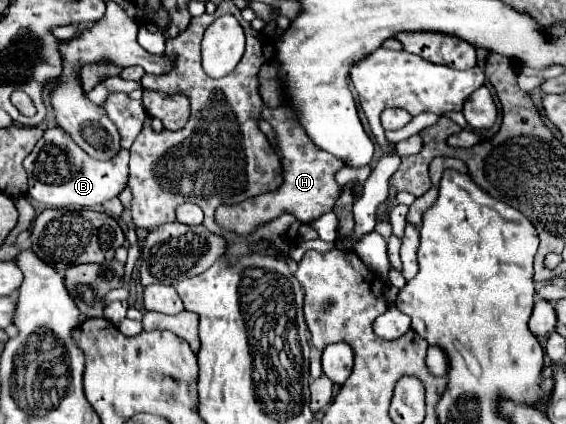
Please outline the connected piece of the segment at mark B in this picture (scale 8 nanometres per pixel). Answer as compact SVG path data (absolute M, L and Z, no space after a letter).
M62 127L46 129L34 151L23 161L28 173L28 195L48 207L100 207L126 187L129 159L128 149L122 149L114 161L92 159Z

